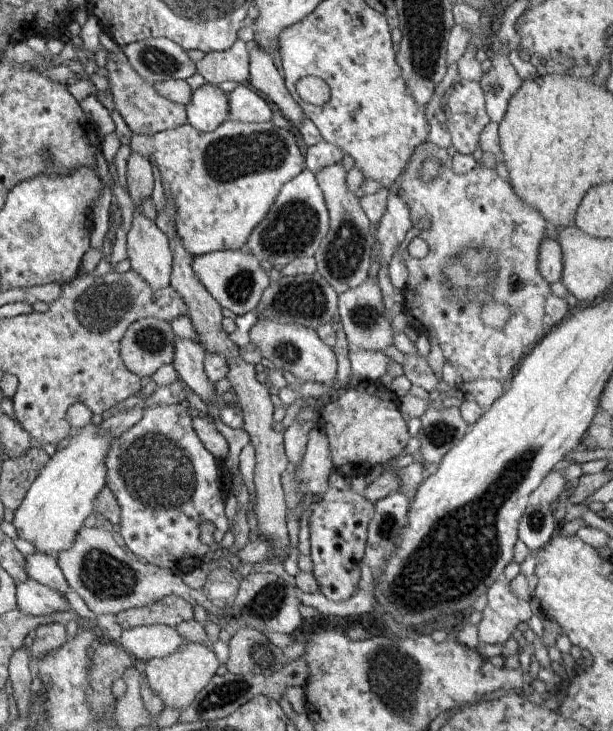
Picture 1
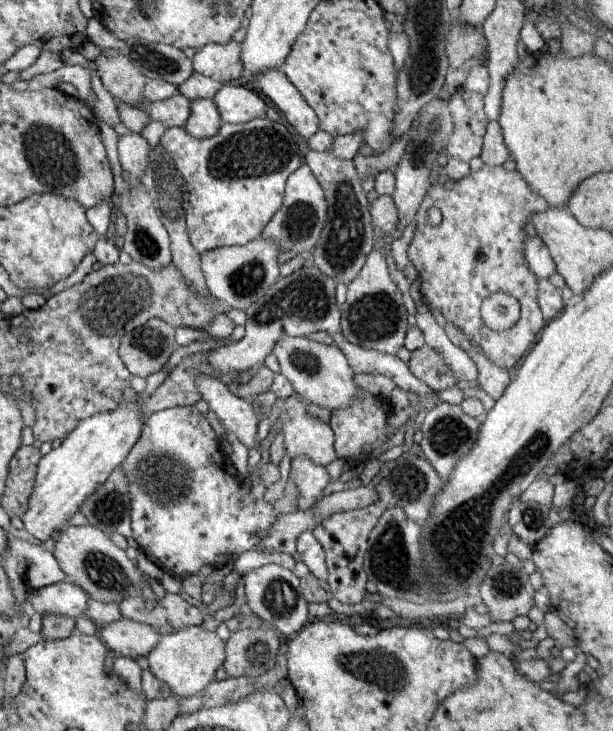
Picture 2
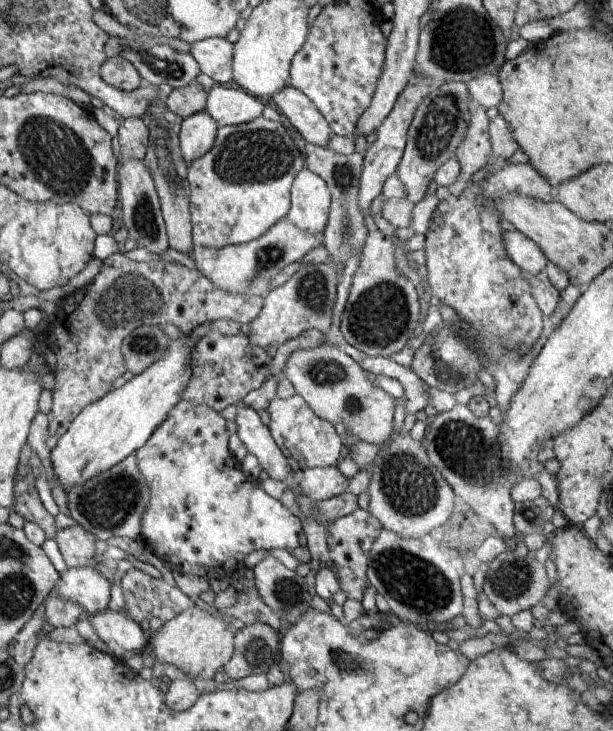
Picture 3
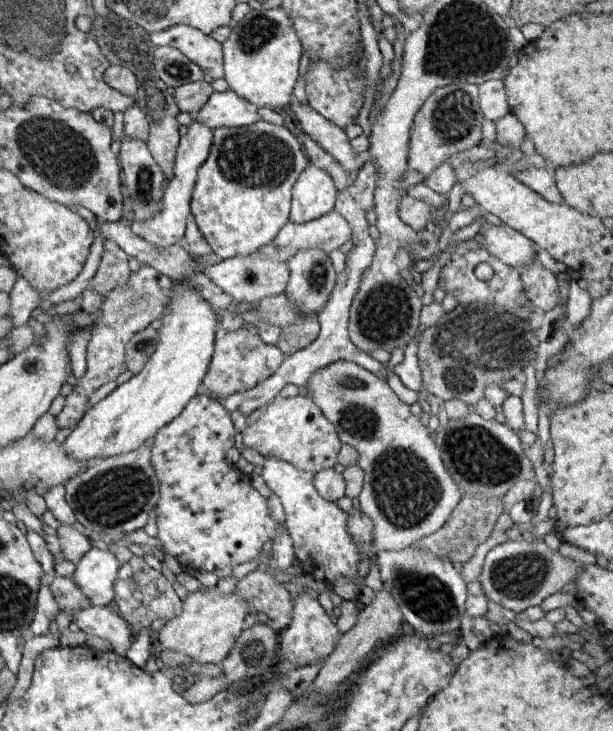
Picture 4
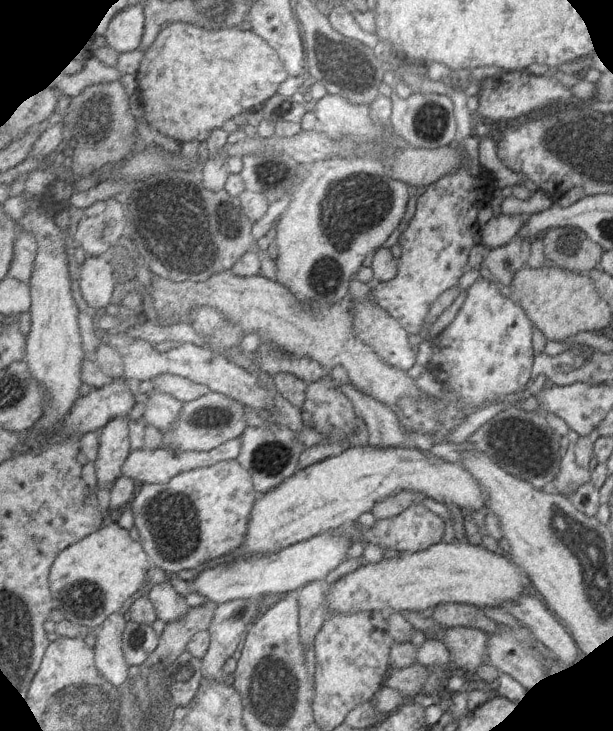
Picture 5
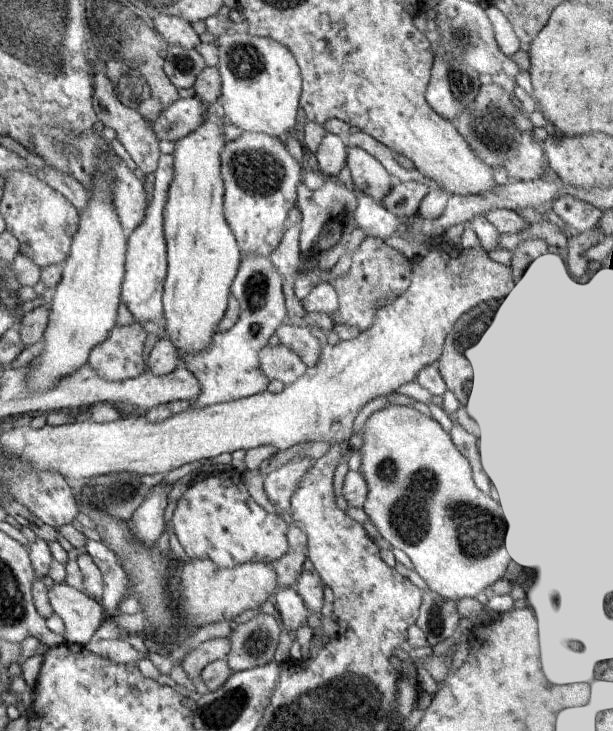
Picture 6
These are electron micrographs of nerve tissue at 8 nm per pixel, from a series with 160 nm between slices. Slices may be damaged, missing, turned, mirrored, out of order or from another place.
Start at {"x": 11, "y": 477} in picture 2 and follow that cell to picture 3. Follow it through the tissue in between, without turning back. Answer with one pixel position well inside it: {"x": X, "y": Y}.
{"x": 28, "y": 505}

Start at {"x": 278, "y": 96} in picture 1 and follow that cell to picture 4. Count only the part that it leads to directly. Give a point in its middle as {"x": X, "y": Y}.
{"x": 332, "y": 137}

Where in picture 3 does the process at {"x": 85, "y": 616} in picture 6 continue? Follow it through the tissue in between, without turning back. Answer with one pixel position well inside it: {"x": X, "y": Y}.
{"x": 125, "y": 636}

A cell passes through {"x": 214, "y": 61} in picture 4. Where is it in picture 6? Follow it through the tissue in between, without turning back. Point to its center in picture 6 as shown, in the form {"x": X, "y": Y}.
{"x": 175, "y": 30}

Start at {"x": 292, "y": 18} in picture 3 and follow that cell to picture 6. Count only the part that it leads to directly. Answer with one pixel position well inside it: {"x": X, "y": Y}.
{"x": 261, "y": 82}

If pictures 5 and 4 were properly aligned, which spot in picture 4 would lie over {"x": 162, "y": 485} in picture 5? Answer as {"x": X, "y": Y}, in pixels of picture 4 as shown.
{"x": 293, "y": 179}

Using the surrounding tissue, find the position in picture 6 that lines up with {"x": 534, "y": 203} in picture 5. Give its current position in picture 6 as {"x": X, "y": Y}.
{"x": 307, "y": 645}

